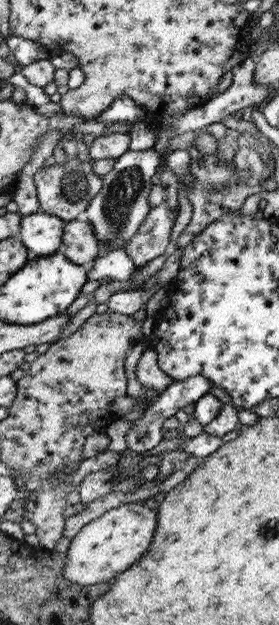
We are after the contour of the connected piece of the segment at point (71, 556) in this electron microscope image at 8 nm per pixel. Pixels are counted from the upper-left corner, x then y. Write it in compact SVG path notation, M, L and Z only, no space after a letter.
M143 502L124 503L106 511L102 516L88 522L71 539L66 554L62 576L77 585L95 585L112 582L118 574L128 571L146 550L150 550L156 532L158 513Z

